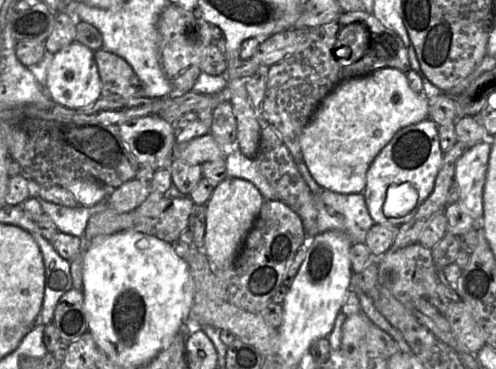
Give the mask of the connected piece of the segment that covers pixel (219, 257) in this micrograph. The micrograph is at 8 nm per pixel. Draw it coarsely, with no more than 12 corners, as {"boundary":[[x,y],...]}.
{"boundary":[[226,177],[206,203],[203,253],[232,266],[265,198]]}

